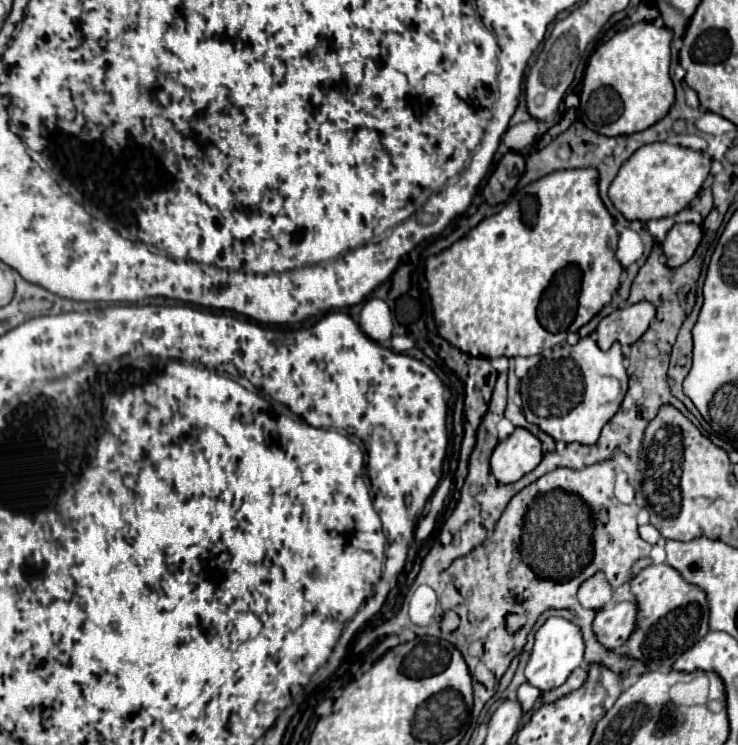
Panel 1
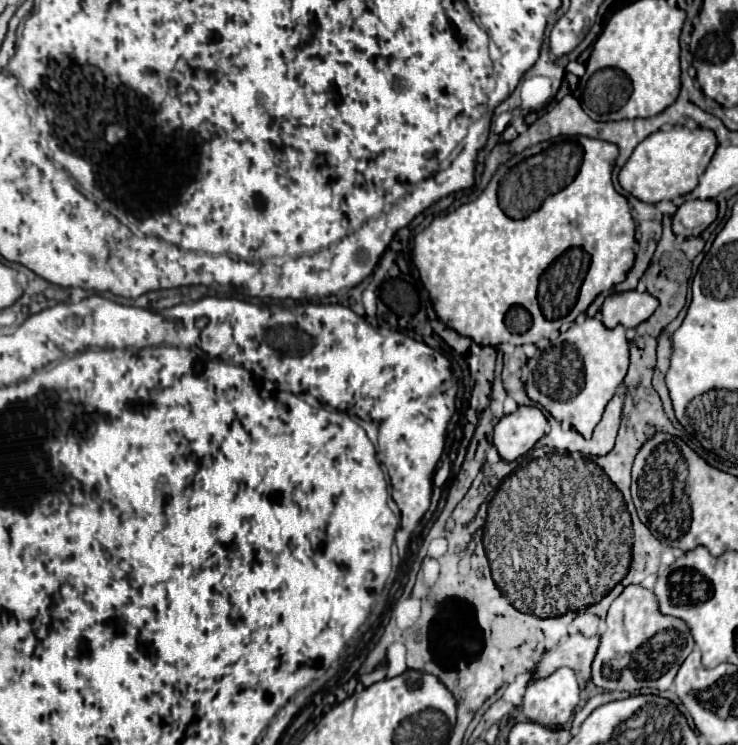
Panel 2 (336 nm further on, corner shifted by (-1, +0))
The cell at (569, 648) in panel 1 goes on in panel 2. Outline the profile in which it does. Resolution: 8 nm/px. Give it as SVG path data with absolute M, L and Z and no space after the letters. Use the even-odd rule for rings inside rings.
M556 670L548 678L530 682L522 700L522 712L530 722L562 728L578 706L578 682L574 670Z

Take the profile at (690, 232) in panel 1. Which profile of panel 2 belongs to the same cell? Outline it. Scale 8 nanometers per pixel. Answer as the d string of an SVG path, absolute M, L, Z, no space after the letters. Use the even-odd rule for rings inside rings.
M686 200L672 218L672 230L678 236L698 236L702 234L718 214L718 204L714 200Z

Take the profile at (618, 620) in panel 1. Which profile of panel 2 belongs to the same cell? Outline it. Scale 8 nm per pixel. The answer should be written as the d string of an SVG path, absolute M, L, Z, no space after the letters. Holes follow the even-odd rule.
M570 634L566 640L560 640L552 650L546 650L542 658L532 668L532 678L546 678L558 668L572 668L580 682L580 688L586 688L590 680L590 664L598 648L598 636L586 638L582 634Z

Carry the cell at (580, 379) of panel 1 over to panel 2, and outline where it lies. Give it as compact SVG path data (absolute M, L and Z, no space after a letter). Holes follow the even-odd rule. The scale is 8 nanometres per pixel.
M601 314L594 317L587 317L582 324L574 324L566 332L562 332L556 340L550 342L548 348L540 352L536 358L530 376L526 380L526 394L528 398L546 408L558 422L570 422L584 438L590 438L596 424L602 418L602 412L610 398L614 396L618 384L624 380L626 370L628 370L628 340L626 340L626 330L624 326L616 326L614 330L608 330L602 324Z

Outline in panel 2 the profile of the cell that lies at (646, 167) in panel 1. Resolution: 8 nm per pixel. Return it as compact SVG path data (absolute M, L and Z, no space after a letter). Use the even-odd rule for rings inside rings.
M682 126L668 132L658 130L650 134L646 142L640 142L636 146L634 154L628 158L618 174L620 186L642 202L656 204L660 200L674 200L676 196L684 196L698 186L698 178L706 170L716 148L716 134L706 128L688 130Z

